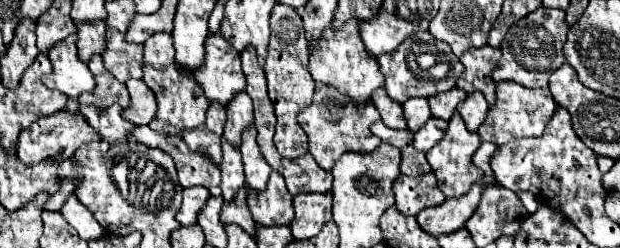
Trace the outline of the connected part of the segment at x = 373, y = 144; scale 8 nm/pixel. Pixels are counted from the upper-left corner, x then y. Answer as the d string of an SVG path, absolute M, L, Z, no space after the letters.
M325 86L315 90L311 106L305 108L305 112L301 112L297 116L297 122L309 136L309 154L327 172L333 168L333 164L343 154L347 154L347 152L369 154L381 144L381 140L377 140L377 136L371 132L371 126L377 120L379 120L379 116L377 116L377 110L373 108L373 104L369 104L365 112L357 112L357 108L353 108L353 104L349 104L349 100L345 100L345 96L341 96L335 88L325 88Z

